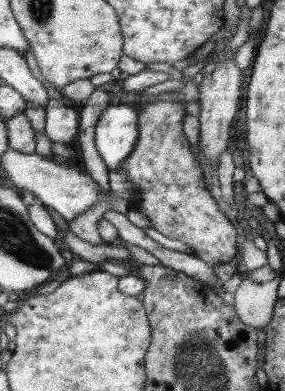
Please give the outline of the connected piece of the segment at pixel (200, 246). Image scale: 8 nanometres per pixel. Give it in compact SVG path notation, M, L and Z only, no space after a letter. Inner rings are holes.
M165 92L157 96L158 101L150 102L137 114L138 138L134 144L134 151L130 152L130 156L124 158L118 167L118 171L132 183L133 208L142 211L156 231L170 239L182 241L184 245L188 245L188 249L194 251L194 256L206 261L210 267L214 268L218 263L232 263L238 250L238 234L232 221L220 210L210 192L210 186L206 185L202 165L198 162L198 157L192 153L190 141L186 139L182 130L182 119L187 115L184 95L181 92Z

